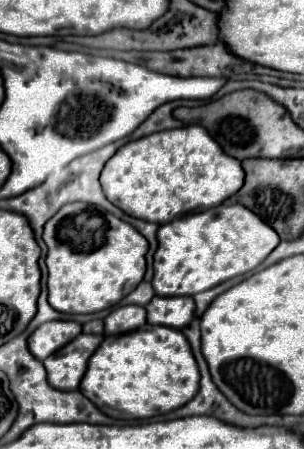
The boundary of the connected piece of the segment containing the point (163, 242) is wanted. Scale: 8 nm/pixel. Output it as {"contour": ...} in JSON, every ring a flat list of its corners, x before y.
{"contour":[[222,204,198,214,176,218,168,224,162,224,158,230,158,250,154,254,154,278,152,278,155,294,194,296,198,292,204,292,228,278,254,270,278,246,278,242,280,242,278,234,242,204,232,204,232,206]]}

